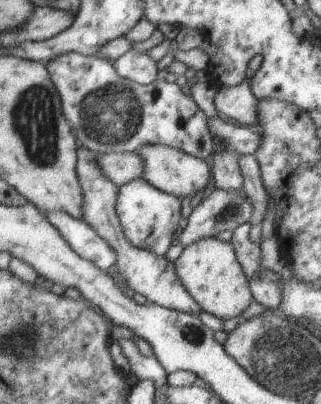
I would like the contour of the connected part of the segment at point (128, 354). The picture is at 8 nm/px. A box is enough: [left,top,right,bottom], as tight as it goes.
[117,338,166,388]

